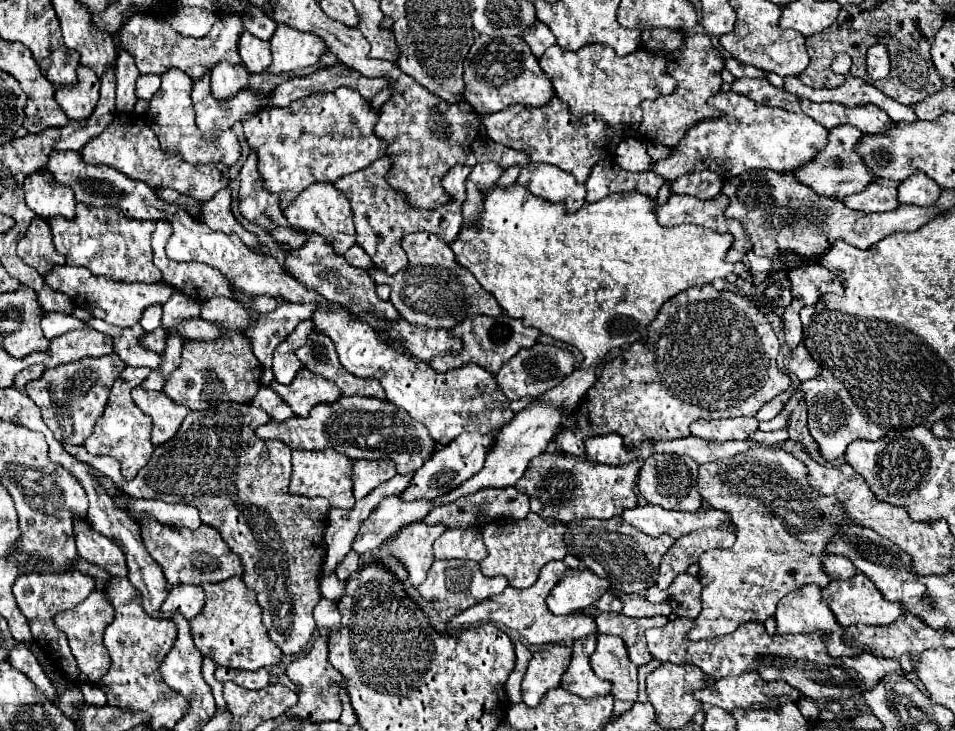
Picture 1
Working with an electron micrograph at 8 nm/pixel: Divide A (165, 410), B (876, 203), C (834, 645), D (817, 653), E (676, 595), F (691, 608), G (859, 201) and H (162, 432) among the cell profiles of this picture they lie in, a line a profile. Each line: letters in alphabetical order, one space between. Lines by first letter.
A H
B G
C
D
E F

